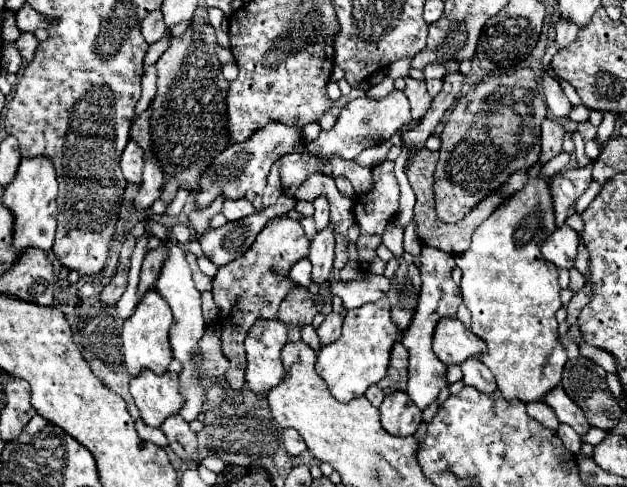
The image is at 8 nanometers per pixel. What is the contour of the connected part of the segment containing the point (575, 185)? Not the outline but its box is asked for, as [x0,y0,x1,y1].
[547,162,593,226]

